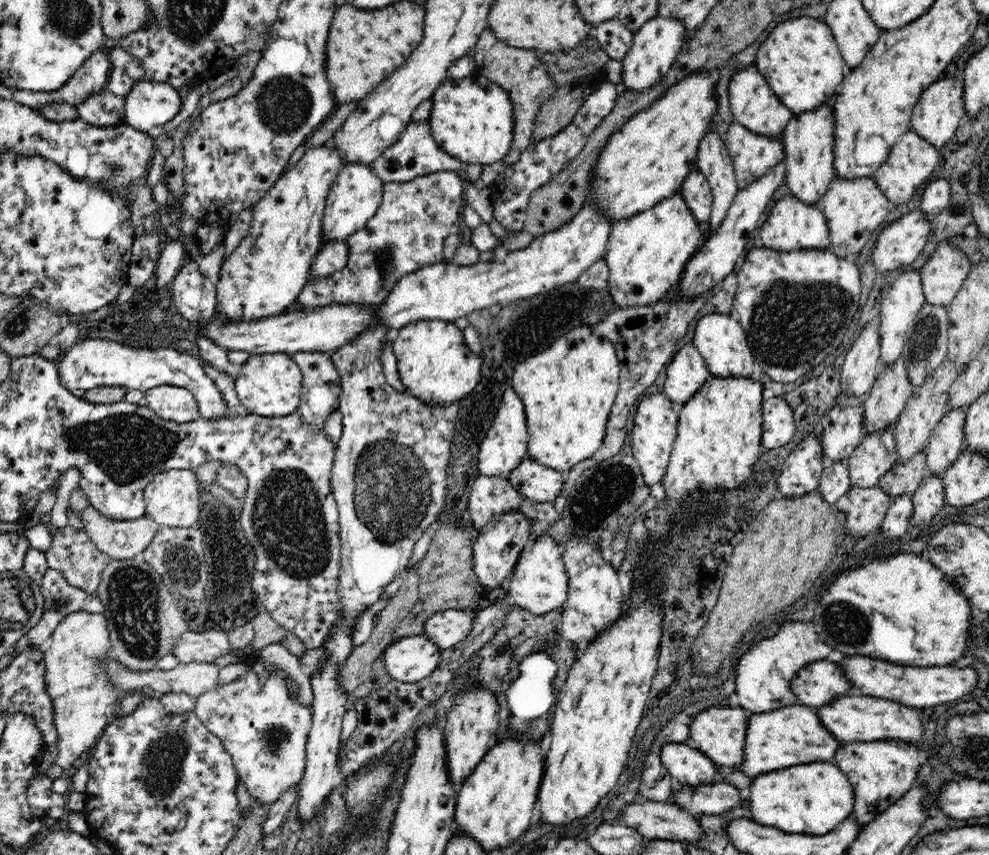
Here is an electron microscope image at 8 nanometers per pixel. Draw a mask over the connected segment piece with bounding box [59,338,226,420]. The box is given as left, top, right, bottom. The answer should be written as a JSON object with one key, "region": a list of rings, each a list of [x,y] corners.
{"region":[[[108,338],[79,340],[65,355],[60,366],[60,383],[68,390],[120,387],[144,393],[153,387],[183,387],[192,392],[200,416],[206,420],[220,419],[226,412],[222,396],[214,382],[205,374],[203,363],[194,353],[180,353],[170,348],[132,350]]]}

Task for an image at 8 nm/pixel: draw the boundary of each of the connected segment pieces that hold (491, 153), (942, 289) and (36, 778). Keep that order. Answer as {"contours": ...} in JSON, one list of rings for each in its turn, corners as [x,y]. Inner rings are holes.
{"contours":[[[[473,73],[470,76],[446,78],[431,96],[429,116],[432,136],[442,150],[463,163],[494,164],[511,152],[514,144],[514,109],[510,95],[499,84],[485,76]]],[[[940,241],[920,270],[925,302],[948,308],[971,267],[966,253],[956,249],[949,241]]],[[[36,772],[27,786],[27,801],[31,812],[40,819],[62,818],[66,812],[66,800],[54,791],[53,780],[47,772]]]]}

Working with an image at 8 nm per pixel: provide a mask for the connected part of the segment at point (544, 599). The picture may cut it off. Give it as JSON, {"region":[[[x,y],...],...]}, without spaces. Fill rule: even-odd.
{"region":[[[549,534],[539,536],[530,550],[522,552],[511,576],[506,580],[509,583],[509,598],[534,616],[544,616],[564,606],[567,601],[570,579],[559,547]]]}

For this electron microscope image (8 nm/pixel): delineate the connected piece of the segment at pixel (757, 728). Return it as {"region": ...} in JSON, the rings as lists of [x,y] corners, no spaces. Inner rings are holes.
{"region":[[[802,704],[752,714],[748,723],[745,759],[739,770],[749,777],[757,777],[770,770],[786,769],[796,764],[832,762],[840,744],[834,735],[822,726],[818,716],[817,709]]]}

